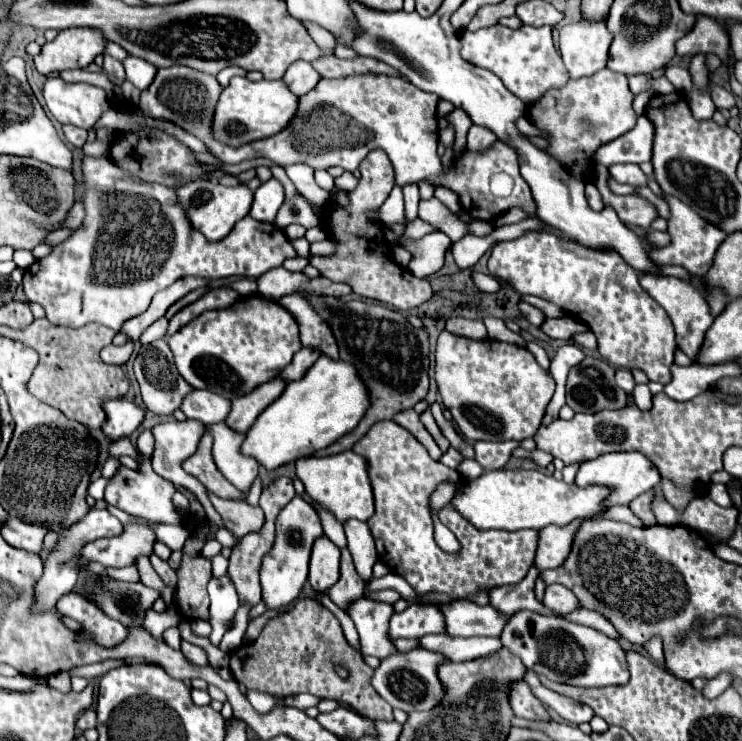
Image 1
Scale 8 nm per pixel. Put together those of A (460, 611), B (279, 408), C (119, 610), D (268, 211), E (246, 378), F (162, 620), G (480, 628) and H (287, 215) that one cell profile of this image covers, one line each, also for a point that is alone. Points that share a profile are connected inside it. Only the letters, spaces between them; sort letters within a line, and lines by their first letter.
A G
B
C
D
E
F
H

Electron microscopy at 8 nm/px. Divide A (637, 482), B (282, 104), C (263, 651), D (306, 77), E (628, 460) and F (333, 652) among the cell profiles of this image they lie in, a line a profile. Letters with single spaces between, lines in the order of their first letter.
A E
B
C F
D

